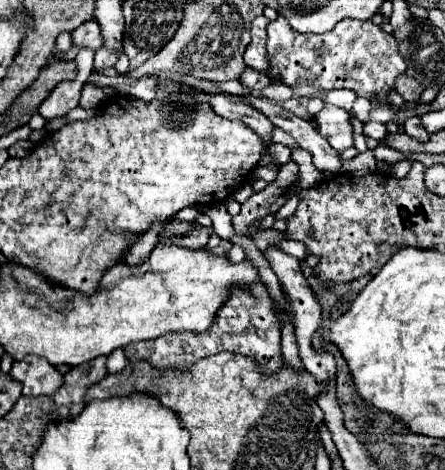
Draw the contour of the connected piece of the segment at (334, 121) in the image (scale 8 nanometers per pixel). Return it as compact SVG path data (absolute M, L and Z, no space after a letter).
M326 103L324 109L312 119L318 133L328 139L336 151L354 147L354 129L350 125L350 113L336 105Z

